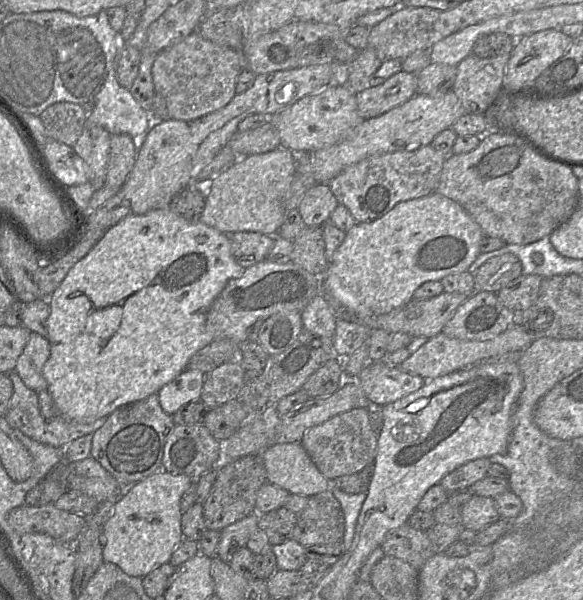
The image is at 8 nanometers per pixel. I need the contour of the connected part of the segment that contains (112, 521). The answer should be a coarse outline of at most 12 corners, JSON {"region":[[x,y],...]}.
{"region":[[159,471],[125,487],[103,561],[143,578],[184,539],[195,479]]}

